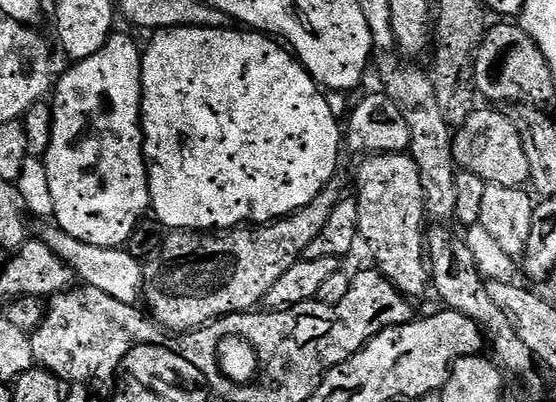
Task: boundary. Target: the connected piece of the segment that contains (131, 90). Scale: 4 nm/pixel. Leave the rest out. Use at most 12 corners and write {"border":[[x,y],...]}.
{"border":[[141,45],[53,85],[47,193],[73,239],[148,216]]}

